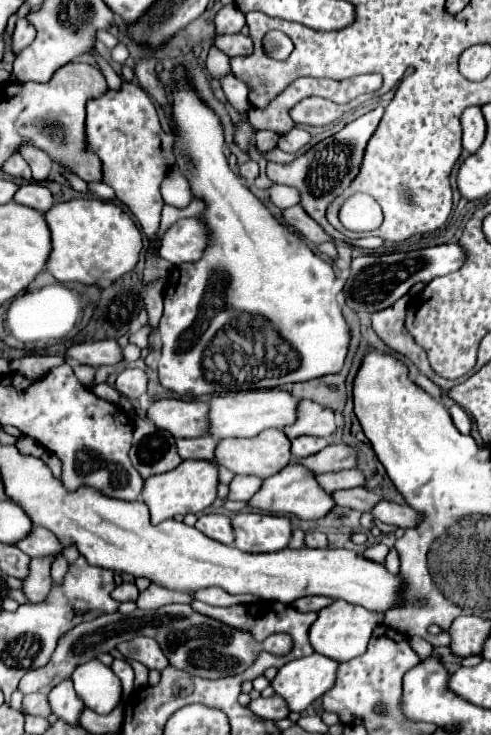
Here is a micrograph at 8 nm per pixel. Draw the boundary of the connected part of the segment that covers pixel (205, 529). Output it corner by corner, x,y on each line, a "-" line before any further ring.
211,513
211,515
201,515
201,517
197,519
195,527
197,527
203,535
207,535
207,537
223,543
223,545
233,545
233,543
235,543
231,521
229,521
229,517
225,517
225,515
215,515
215,513

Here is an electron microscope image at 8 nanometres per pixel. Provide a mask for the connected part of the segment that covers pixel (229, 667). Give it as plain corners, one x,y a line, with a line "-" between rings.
179,603
163,605
155,611
135,609
131,615
123,615
123,613
101,615
93,619
91,623
81,623
69,633
65,633
55,653
51,655
51,661
45,667
27,671
21,677
19,689
23,693
47,695
55,685
69,679
77,665
91,661
95,655
109,653
117,647
117,643
131,641
139,635
153,637
161,645
161,649
165,651
173,667
185,669
187,673
203,677
203,679
219,679
225,675
237,675
245,671
245,667
249,667
249,663
253,663
255,655
261,651
261,645
253,641
249,633
231,629
223,623
217,623
215,619
207,619
205,615
195,613
189,605
179,605

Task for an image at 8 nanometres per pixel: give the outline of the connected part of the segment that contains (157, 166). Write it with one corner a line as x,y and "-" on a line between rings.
127,81
123,83
121,91
111,91
109,89
103,97
87,103
85,131
87,131
87,143
93,147
93,151
99,155
99,159
103,163
105,183
115,189
117,199
123,201
129,207
129,211
135,215
141,231
147,237
153,237
155,231
159,229
161,207
165,205
161,195
159,195
159,183
165,177
165,173
169,171
169,167
175,165
175,159
173,159
173,137
171,137
171,133
165,133
161,129
155,105
151,103
151,97
139,85
133,85
133,83
127,83

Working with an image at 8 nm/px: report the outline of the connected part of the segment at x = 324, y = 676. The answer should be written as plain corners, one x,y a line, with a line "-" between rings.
313,653
283,665
271,681
271,687
285,699
289,711
301,713
309,703
321,697
327,687
333,687
335,671
337,663
333,663
333,659

